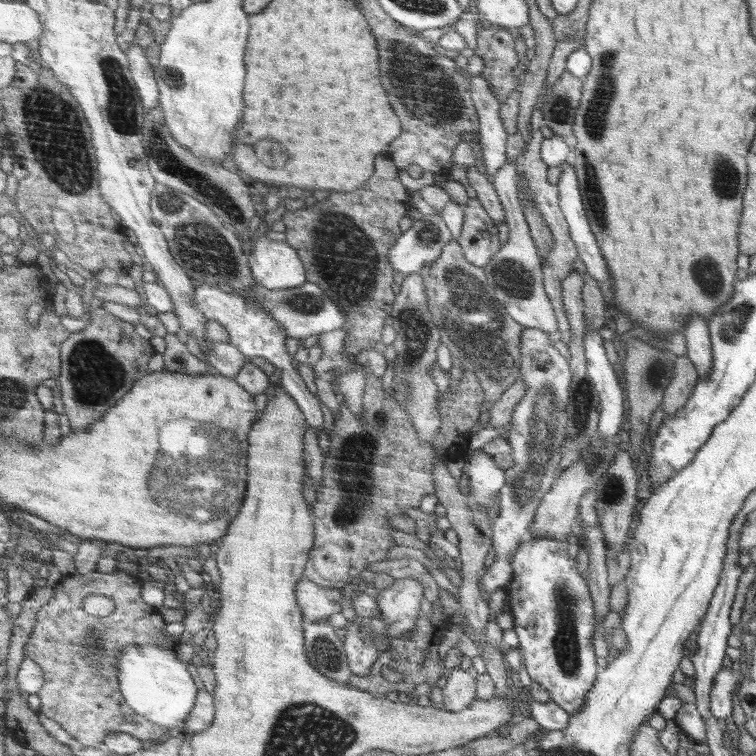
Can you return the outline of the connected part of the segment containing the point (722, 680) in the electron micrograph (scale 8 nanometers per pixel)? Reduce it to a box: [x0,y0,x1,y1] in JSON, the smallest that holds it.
[710,666,740,722]

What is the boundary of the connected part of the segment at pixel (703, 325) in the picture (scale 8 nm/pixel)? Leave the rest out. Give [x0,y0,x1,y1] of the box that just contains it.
[682,316,713,379]

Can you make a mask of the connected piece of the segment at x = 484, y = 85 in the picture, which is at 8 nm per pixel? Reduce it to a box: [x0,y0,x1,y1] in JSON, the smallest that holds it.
[470,75,507,176]

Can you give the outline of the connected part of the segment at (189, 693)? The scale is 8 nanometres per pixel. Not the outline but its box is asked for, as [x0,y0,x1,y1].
[117,645,200,734]

